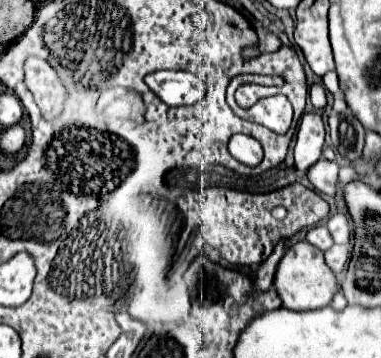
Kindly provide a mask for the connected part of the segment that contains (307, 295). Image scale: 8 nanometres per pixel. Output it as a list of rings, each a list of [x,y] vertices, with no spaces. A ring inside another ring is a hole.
[[[299,241],[287,249],[287,253],[277,265],[273,285],[277,289],[277,295],[281,297],[283,307],[291,311],[311,311],[327,307],[337,291],[335,275],[325,265],[323,253],[319,249],[313,249],[313,245],[309,245],[307,241]]]

